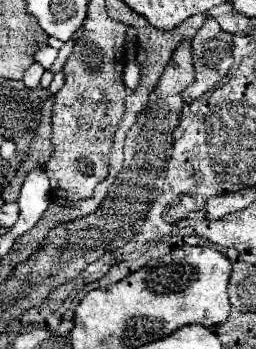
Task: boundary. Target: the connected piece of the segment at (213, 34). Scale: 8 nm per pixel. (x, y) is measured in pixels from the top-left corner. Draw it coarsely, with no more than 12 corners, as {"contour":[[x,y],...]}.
{"contour":[[208,18],[192,38],[196,78],[184,104],[200,98],[232,64],[232,34]]}

